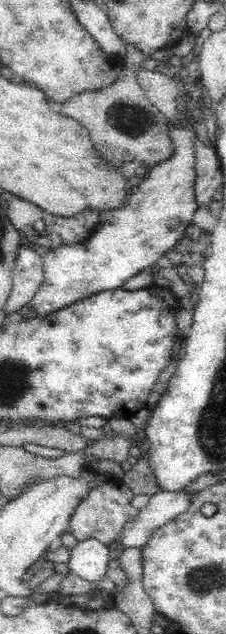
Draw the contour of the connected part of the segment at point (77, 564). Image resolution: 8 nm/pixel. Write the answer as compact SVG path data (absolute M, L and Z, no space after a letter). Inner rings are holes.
M91 539L79 542L69 552L69 572L81 576L87 582L98 583L107 578L106 570L111 552L100 541Z

